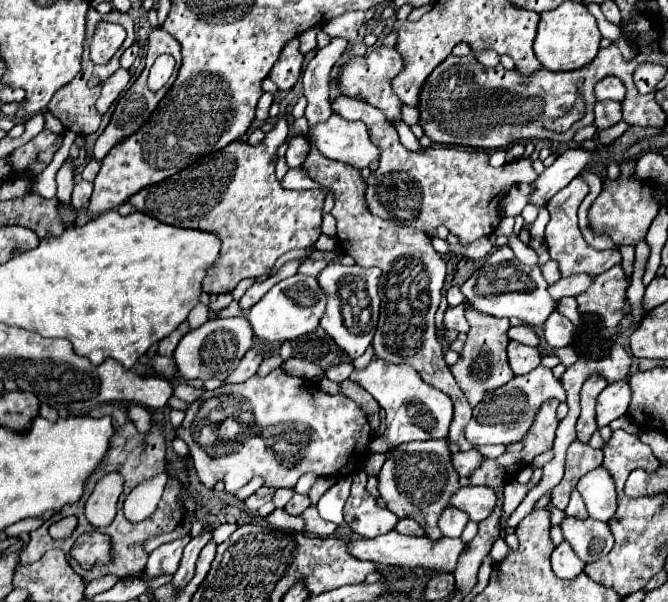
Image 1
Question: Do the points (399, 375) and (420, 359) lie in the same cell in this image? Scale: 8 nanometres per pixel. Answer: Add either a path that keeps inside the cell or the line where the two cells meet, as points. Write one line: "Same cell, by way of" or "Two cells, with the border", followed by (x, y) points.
Two cells, with the border (378, 358), (390, 364), (410, 365), (416, 369), (422, 380), (425, 380), (426, 384), (431, 386)

